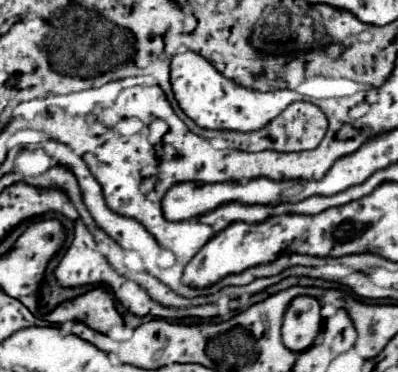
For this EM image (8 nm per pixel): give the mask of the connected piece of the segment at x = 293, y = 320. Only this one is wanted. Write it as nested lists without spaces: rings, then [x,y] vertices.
[[[301,295],[293,299],[284,313],[282,341],[292,351],[308,349],[320,333],[322,315],[318,299]]]

